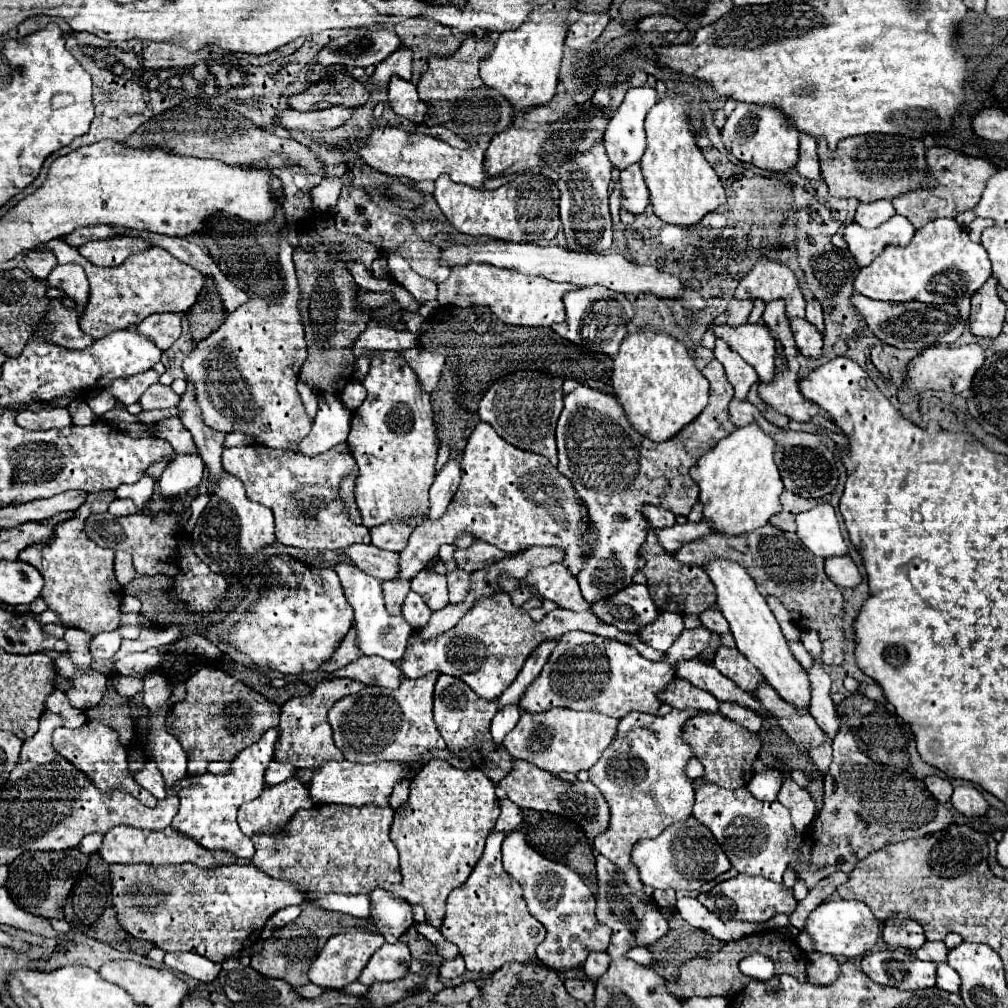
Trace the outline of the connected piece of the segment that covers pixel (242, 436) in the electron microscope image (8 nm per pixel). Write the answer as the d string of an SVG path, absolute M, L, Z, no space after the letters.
M227 433L225 437L225 447L233 447L233 445L249 445L253 443L255 437L247 435L247 433Z

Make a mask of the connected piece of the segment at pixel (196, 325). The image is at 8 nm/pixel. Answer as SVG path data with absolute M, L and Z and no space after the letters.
M205 277L205 289L197 297L197 303L187 311L187 319L191 325L193 341L205 339L213 329L219 327L219 323L225 319L225 307L221 301L221 295L217 291L215 279Z

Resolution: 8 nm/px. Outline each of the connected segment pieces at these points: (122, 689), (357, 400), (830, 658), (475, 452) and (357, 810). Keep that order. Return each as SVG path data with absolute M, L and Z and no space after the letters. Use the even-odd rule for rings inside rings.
M117 675L117 691L119 691L123 697L133 697L135 691L141 691L141 689L143 689L143 681L141 681L141 679Z
M349 383L341 393L341 401L349 411L355 411L365 401L365 397L367 397L367 391L361 383Z
M765 523L763 527L743 533L743 535L725 535L715 533L705 539L697 539L681 547L681 557L687 559L711 559L723 557L743 563L751 579L757 583L761 595L777 595L785 607L791 611L797 627L817 627L823 639L823 663L825 665L841 665L843 663L843 593L837 585L829 581L823 571L823 559L817 559L797 537L797 533L785 533L779 527Z
M479 423L467 439L467 447L461 459L461 471L461 485L447 511L439 519L425 519L413 529L407 547L399 553L399 577L413 579L421 569L427 567L431 559L437 557L441 545L455 545L461 535L471 535L509 553L515 553L521 547L557 545L565 551L565 567L573 575L581 571L585 555L589 553L589 547L593 543L593 533L589 531L587 513L575 499L573 485L549 459L539 453L523 451L509 445L495 433L489 423ZM579 519L587 521L585 551L581 551L579 547Z
M319 805L311 811L299 811L279 837L255 835L253 865L263 873L289 879L301 887L305 899L317 899L327 893L371 893L381 883L401 883L397 847L389 839L393 823L391 807L341 807L341 805Z

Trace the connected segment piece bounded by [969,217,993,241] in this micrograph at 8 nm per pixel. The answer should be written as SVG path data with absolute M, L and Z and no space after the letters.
M977 217L977 219L969 225L969 235L971 235L971 239L973 239L973 241L979 241L981 231L983 231L985 227L991 227L991 225L993 225L993 219L981 219L981 217Z

